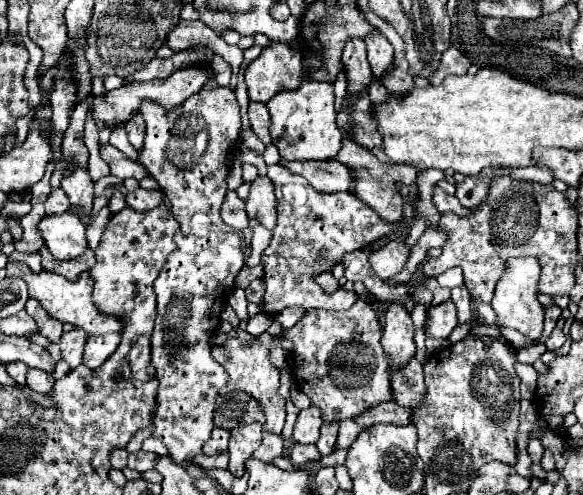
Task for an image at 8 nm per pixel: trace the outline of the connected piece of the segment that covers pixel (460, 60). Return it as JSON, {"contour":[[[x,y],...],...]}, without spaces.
{"contour":[[[451,46],[451,50],[445,50],[443,52],[443,58],[441,58],[441,66],[439,70],[431,76],[431,84],[441,84],[445,76],[449,74],[467,74],[471,62],[469,58],[455,46]]]}

